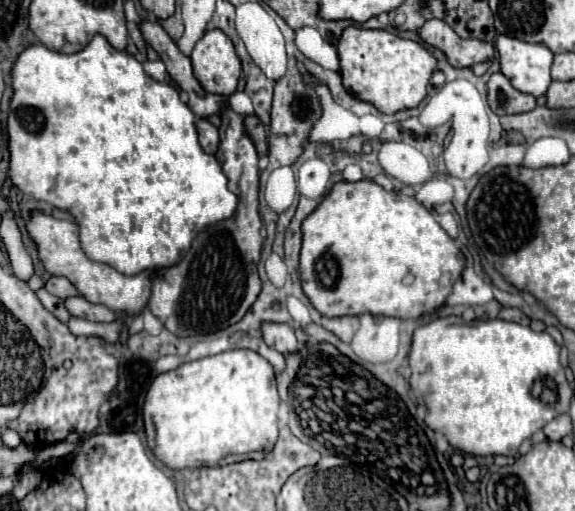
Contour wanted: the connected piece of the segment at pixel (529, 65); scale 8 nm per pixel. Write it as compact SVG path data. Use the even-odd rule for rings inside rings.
M499 35L495 41L499 51L501 73L511 81L511 85L533 97L547 93L551 83L551 63L553 53L543 43L527 43L515 37Z

